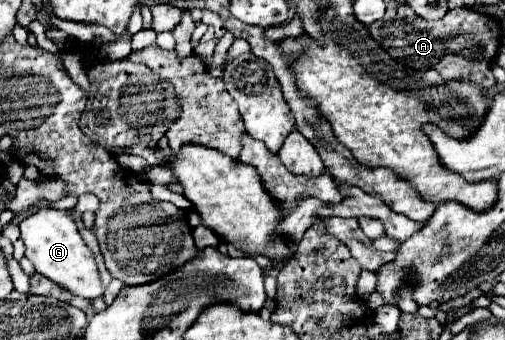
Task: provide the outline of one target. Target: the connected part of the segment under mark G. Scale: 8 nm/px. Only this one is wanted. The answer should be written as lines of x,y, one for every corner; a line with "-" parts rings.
41,209
31,217
21,221
21,239
25,243
25,257
35,265
35,271
45,275
47,279
55,281
63,289
79,295
83,299
97,299
105,293
99,277
99,269
91,249
81,239
77,225
69,211
55,211
55,209

